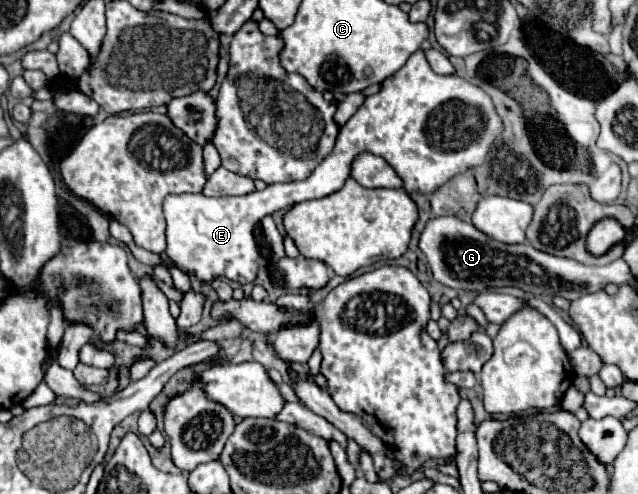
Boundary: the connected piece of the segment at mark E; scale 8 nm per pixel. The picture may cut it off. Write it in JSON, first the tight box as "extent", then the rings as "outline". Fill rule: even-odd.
{"extent":[163,50,503,284],"outline":[[[423,50],[409,56],[405,66],[393,76],[387,76],[379,86],[379,92],[367,96],[351,120],[339,130],[333,152],[309,178],[291,184],[271,184],[261,192],[255,190],[245,196],[207,198],[203,194],[169,194],[163,202],[169,260],[207,282],[215,276],[241,284],[253,282],[259,264],[253,226],[267,214],[337,192],[347,180],[353,158],[363,150],[385,158],[403,180],[401,188],[407,194],[429,194],[453,176],[481,166],[491,144],[503,132],[503,120],[495,112],[491,98],[459,76],[435,74]],[[429,134],[435,134],[435,146]]]}

